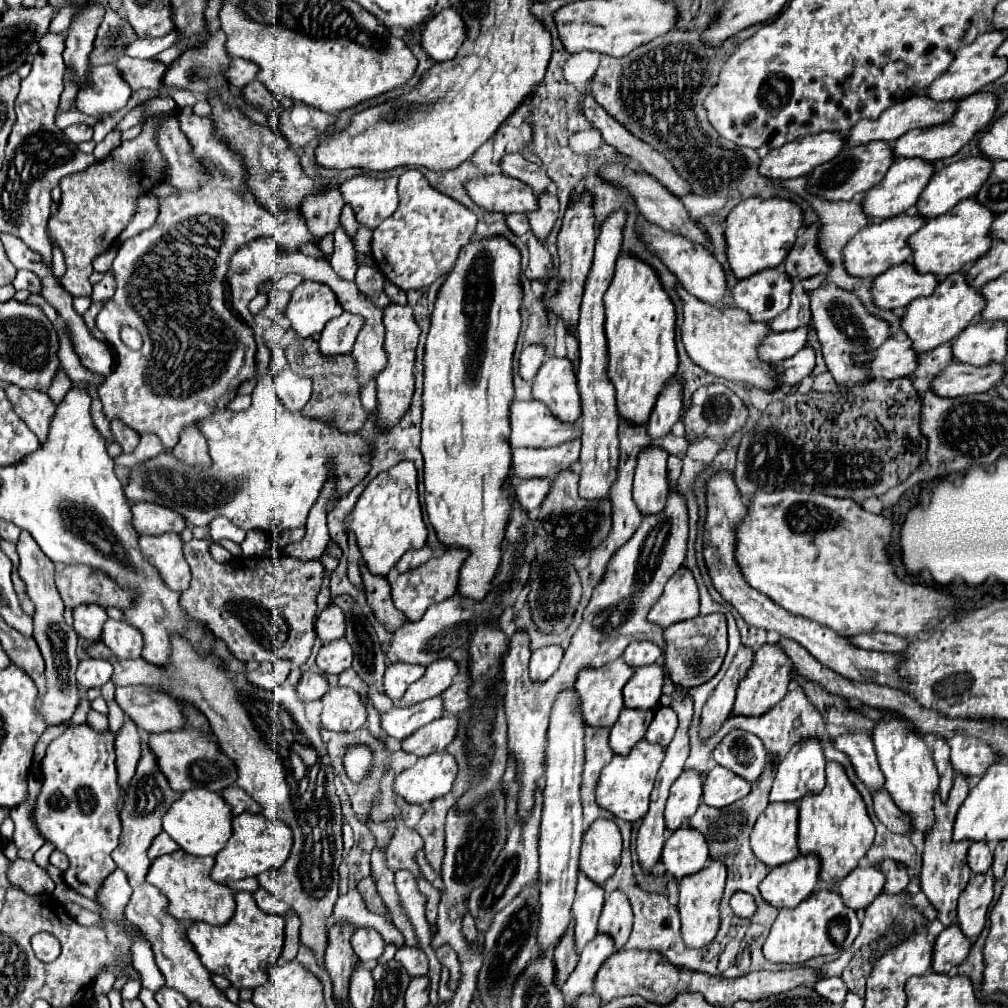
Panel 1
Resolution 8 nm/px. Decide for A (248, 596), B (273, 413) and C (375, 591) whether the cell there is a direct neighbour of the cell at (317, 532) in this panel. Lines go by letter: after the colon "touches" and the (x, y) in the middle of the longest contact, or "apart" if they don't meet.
A: touches (298, 559)
B: touches (319, 498)
C: apart

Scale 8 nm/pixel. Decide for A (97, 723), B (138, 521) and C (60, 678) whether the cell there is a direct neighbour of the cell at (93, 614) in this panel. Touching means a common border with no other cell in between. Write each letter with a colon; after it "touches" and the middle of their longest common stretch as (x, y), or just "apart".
A: apart
B: apart
C: touches (75, 631)

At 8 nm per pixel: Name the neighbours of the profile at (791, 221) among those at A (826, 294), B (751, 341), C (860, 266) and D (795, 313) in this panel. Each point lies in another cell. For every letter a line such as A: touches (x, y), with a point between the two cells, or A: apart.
A: apart
B: apart
C: apart
D: apart

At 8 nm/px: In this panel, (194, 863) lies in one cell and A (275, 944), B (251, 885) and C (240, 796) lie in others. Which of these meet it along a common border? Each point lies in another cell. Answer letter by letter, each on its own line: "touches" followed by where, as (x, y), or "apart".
A: touches (218, 925)
B: touches (229, 888)
C: apart

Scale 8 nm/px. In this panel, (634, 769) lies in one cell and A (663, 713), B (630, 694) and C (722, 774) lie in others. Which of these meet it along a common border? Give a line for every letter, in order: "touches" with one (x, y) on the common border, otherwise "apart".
A: touches (655, 743)
B: apart
C: apart

